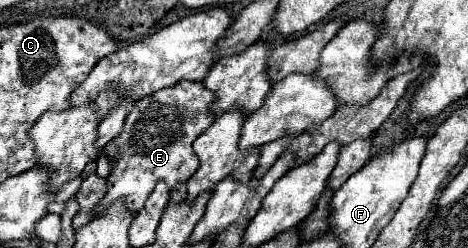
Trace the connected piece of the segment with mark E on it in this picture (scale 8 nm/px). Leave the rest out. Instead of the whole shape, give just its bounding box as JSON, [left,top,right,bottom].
[92,81,214,215]

